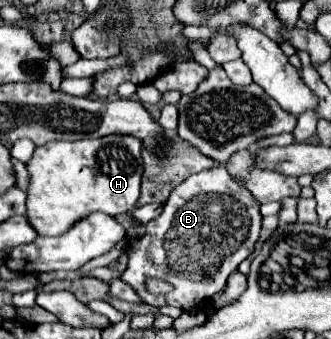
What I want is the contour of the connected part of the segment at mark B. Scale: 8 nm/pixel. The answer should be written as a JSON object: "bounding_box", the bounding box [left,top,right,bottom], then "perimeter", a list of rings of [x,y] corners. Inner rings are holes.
{"bounding_box":[117,166,261,310],"perimeter":[[[223,166],[191,174],[175,186],[159,218],[133,228],[129,214],[117,216],[129,240],[129,264],[121,280],[129,284],[143,302],[157,308],[161,308],[163,302],[181,310],[203,308],[225,288],[229,274],[251,256],[259,240],[261,218],[259,202],[255,202],[253,194],[245,186],[239,186]],[[147,276],[171,282],[175,290],[165,296],[149,294],[145,290]]]}

